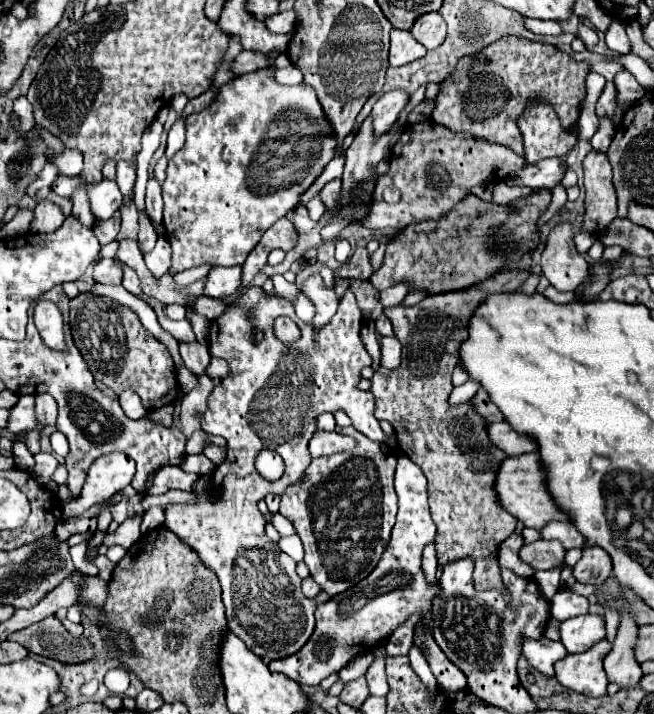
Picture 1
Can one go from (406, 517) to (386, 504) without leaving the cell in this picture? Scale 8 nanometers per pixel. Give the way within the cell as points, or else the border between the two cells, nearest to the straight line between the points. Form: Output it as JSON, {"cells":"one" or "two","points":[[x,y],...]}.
{"cells":"two","points":[[359,582],[367,578],[381,561],[385,548],[389,545],[393,526],[396,522],[398,497],[394,489],[394,475],[397,465],[395,451]]}

